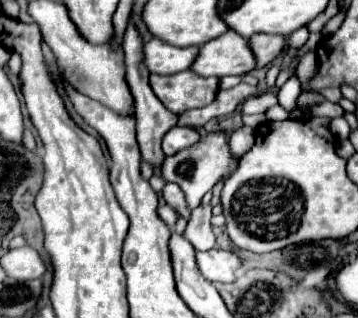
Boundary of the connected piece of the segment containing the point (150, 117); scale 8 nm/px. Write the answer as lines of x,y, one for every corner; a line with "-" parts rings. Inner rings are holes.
128,19
128,27
124,31
124,41
122,41
122,47
124,47
124,67
126,67
126,83
130,87
130,93
134,95
134,115
136,115
136,135
138,135
138,145
140,145
140,153
142,153
142,159
144,161
150,161
154,165
154,173
160,175
160,165
162,165
162,159
164,159
164,153
162,153
162,147
160,147
160,141
162,137
166,135
166,131
170,131
178,117
172,115
162,103
160,99
156,99
156,95
152,93
150,89
150,83
148,83
148,71
146,67
142,67
142,37
140,33
136,31
134,23

